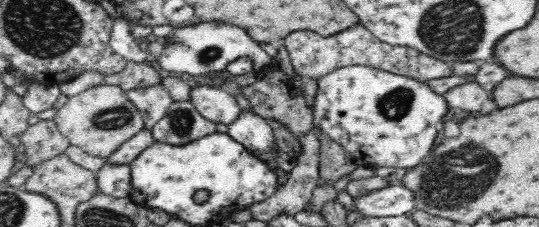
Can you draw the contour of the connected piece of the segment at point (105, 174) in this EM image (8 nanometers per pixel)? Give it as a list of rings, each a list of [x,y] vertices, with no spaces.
[[[105,165],[96,172],[99,192],[114,198],[129,198],[132,192],[130,165]]]

